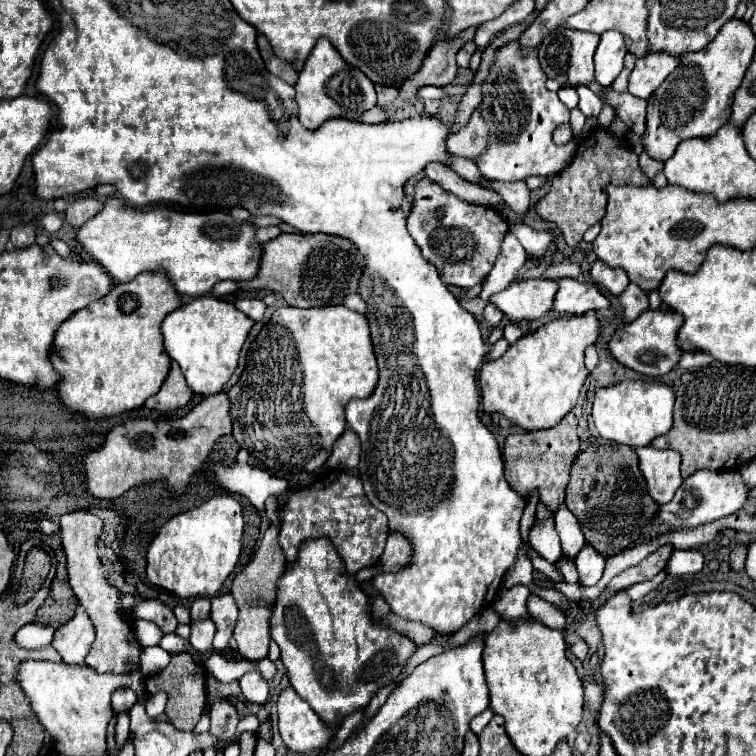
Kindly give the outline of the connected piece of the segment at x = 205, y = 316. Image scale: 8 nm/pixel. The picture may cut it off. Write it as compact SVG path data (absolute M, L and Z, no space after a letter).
M202 296L168 314L162 324L162 334L166 352L180 364L188 386L196 394L208 396L224 390L224 384L230 380L238 366L240 350L252 326L254 320L244 316L234 304L214 296Z

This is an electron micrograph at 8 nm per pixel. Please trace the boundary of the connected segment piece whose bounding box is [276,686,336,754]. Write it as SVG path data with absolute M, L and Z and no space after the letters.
M290 686L282 690L276 702L280 736L284 744L300 754L316 752L332 742L332 730L336 726L326 726L320 716L304 702L296 690Z

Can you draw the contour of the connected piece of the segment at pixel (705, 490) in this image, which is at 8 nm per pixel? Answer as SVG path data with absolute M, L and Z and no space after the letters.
M702 470L684 480L684 484L676 490L676 496L672 498L672 502L668 502L666 506L660 506L656 520L668 522L672 528L696 528L700 524L708 524L722 516L738 512L748 500L748 494L750 494L750 486L746 486L740 472Z

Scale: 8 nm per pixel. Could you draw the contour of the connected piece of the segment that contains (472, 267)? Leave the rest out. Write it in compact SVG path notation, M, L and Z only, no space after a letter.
M422 178L416 184L408 232L422 250L422 256L436 266L446 286L472 288L490 274L494 260L500 254L504 234L508 232L508 224L494 208L460 200L456 194L442 190L436 182Z

